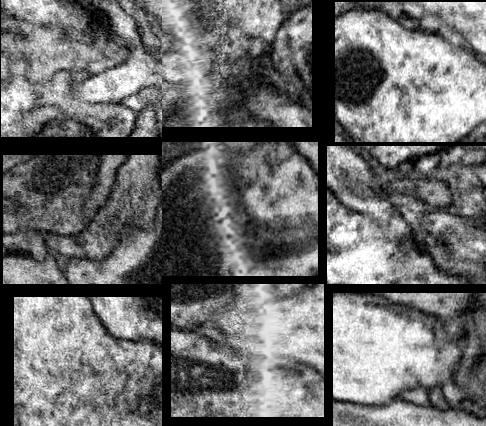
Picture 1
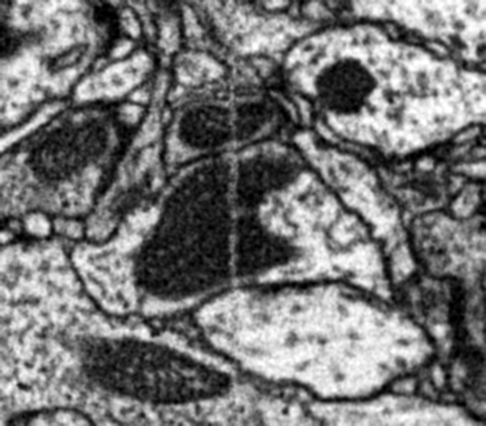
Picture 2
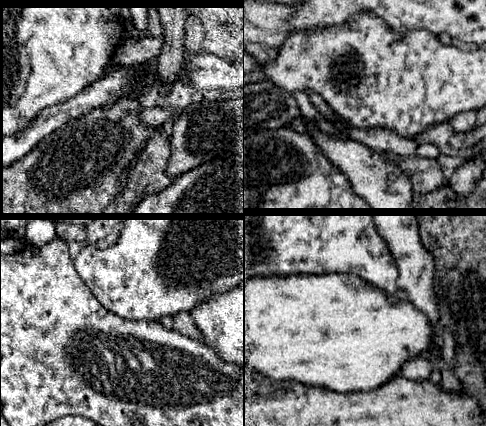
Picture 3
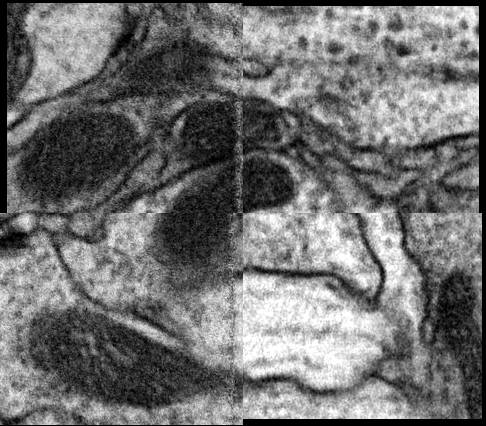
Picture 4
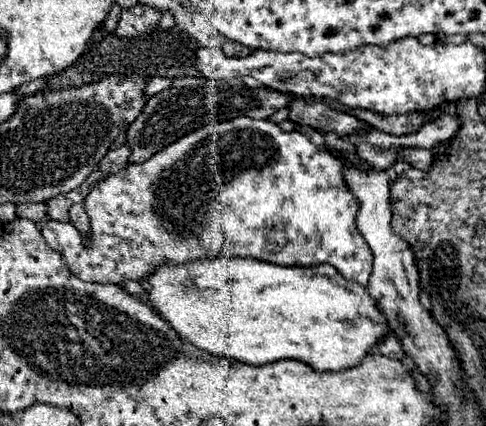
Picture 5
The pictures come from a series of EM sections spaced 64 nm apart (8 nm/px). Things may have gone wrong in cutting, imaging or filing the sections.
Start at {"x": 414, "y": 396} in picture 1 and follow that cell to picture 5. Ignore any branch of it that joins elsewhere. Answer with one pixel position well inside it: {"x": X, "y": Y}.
{"x": 390, "y": 347}

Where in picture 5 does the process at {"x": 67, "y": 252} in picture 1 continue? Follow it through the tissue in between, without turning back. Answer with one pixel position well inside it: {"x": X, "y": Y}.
{"x": 33, "y": 212}

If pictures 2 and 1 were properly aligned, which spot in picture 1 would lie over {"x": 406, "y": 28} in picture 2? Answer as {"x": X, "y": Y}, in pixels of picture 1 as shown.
{"x": 418, "y": 19}

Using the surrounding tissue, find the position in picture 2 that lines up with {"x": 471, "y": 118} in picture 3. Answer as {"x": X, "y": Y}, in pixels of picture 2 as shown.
{"x": 466, "y": 139}

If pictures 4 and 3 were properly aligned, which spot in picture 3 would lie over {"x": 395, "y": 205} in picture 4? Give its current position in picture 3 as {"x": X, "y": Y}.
{"x": 410, "y": 181}

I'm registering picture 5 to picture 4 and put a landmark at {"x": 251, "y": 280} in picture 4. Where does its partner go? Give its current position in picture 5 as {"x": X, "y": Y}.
{"x": 251, "y": 272}

